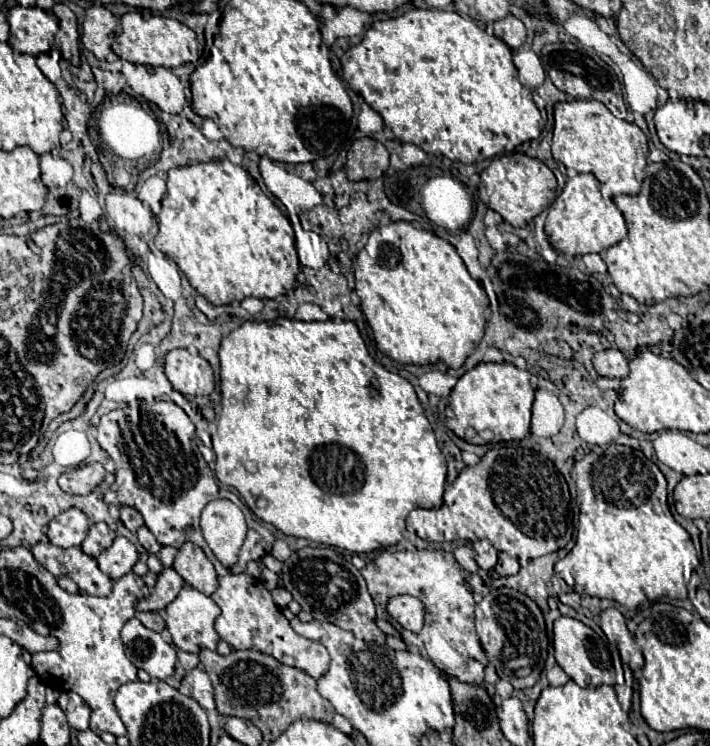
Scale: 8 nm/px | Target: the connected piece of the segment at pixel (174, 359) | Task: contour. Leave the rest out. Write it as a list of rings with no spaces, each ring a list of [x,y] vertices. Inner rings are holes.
[[[169,350],[165,354],[165,376],[183,396],[209,396],[215,388],[209,362],[189,350]]]

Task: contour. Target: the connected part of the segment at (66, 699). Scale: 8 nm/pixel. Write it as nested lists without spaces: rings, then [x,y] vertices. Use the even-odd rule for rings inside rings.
[[[63,692],[59,696],[57,704],[65,712],[67,722],[69,722],[71,728],[75,728],[75,730],[87,730],[89,728],[91,708],[83,702],[83,698],[79,694],[75,694],[75,692]]]

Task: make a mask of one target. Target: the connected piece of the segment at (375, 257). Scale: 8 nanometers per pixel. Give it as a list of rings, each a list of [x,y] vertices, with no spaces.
[[[391,222],[391,224],[387,224],[387,226],[377,226],[377,228],[369,234],[367,244],[361,248],[361,252],[357,254],[357,262],[355,262],[355,292],[357,292],[357,296],[361,298],[361,310],[363,310],[365,318],[367,318],[367,324],[369,324],[371,330],[373,330],[377,348],[379,348],[385,356],[393,358],[395,362],[401,362],[401,364],[419,364],[419,366],[423,366],[423,364],[435,364],[437,360],[441,360],[441,362],[445,362],[449,368],[455,368],[455,370],[457,370],[457,368],[463,366],[463,362],[467,360],[467,356],[473,352],[473,348],[475,348],[475,346],[479,344],[479,340],[483,338],[483,330],[485,330],[485,316],[483,316],[483,312],[485,312],[485,308],[489,306],[489,298],[487,298],[483,286],[481,286],[477,280],[471,278],[471,274],[467,272],[467,268],[465,268],[463,260],[459,258],[457,250],[455,250],[449,242],[445,242],[445,240],[439,238],[439,236],[435,236],[433,232],[413,228],[409,222]]]

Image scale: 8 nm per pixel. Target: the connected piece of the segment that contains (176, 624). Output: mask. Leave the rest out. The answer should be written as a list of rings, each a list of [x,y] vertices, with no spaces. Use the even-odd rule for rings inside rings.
[[[183,586],[179,596],[165,608],[165,612],[167,612],[167,628],[169,628],[171,636],[173,636],[173,644],[179,650],[197,654],[201,648],[209,648],[209,650],[217,648],[219,634],[215,632],[213,622],[215,622],[215,618],[219,616],[221,610],[207,594],[195,590],[193,586]]]

